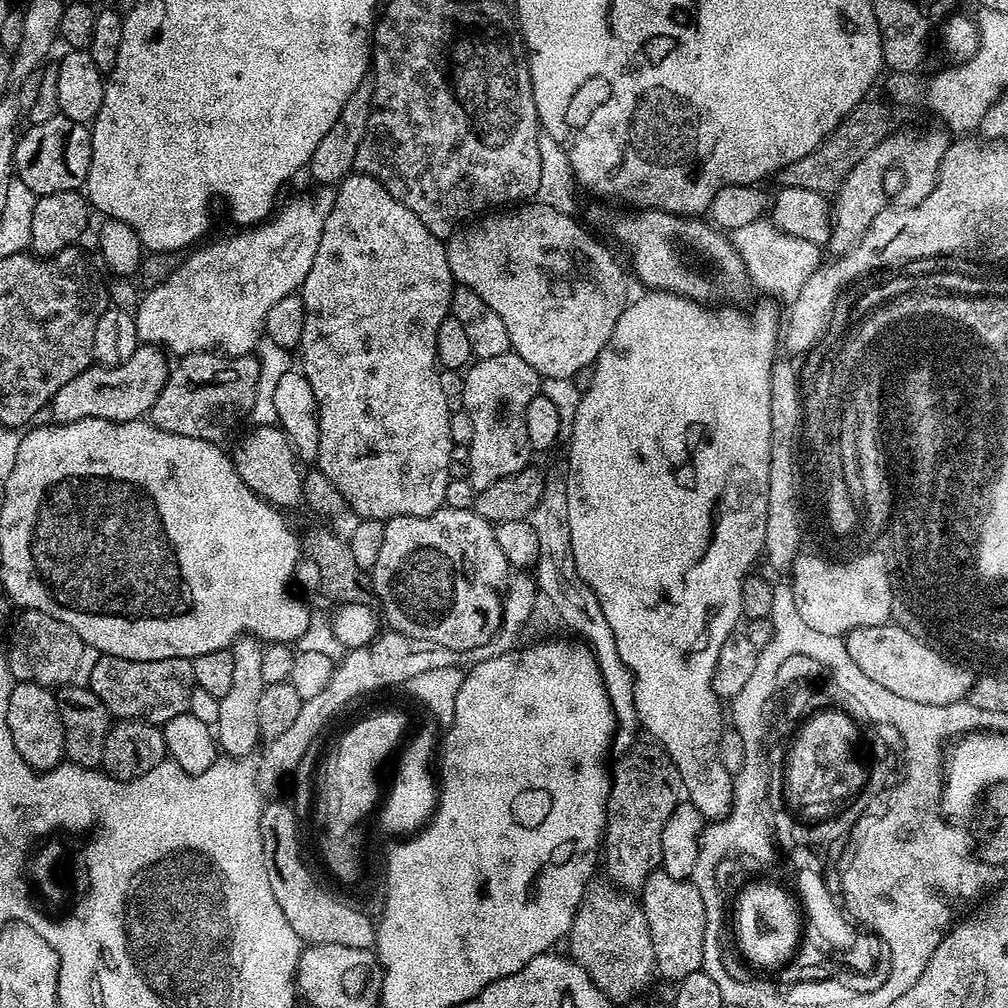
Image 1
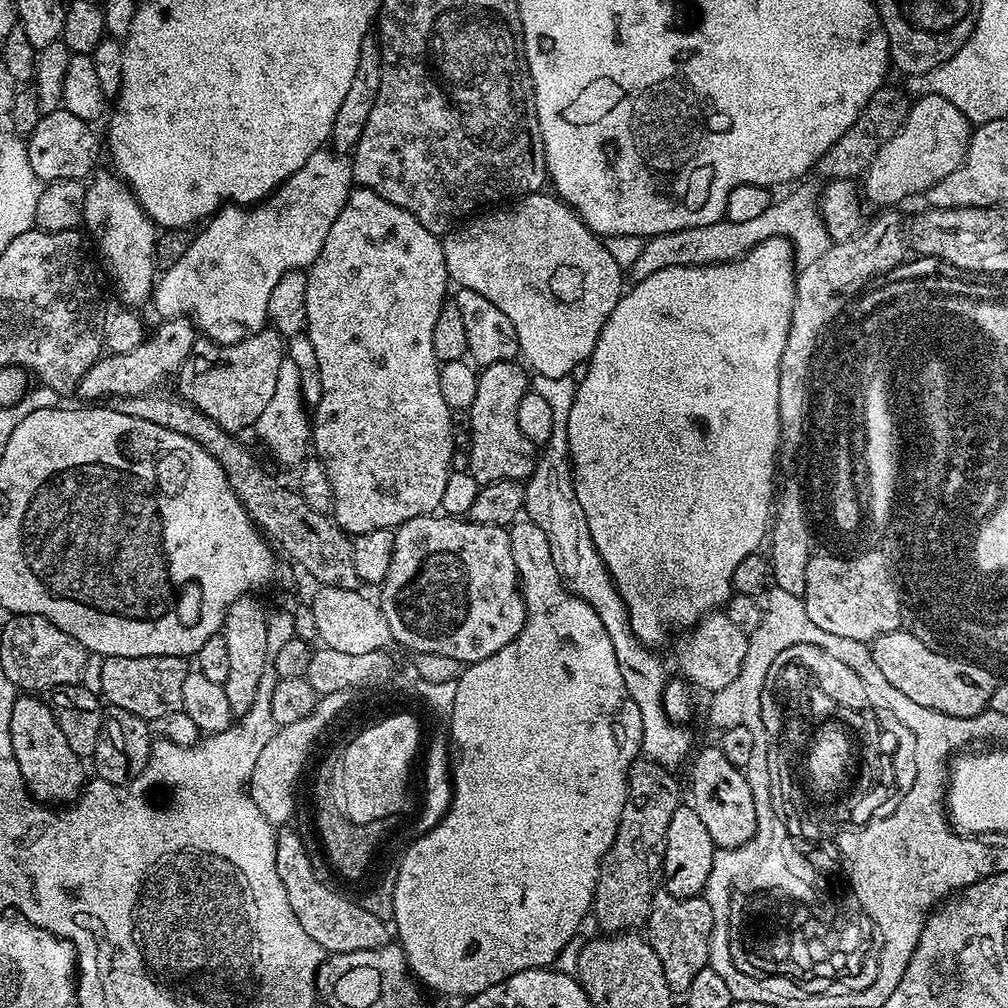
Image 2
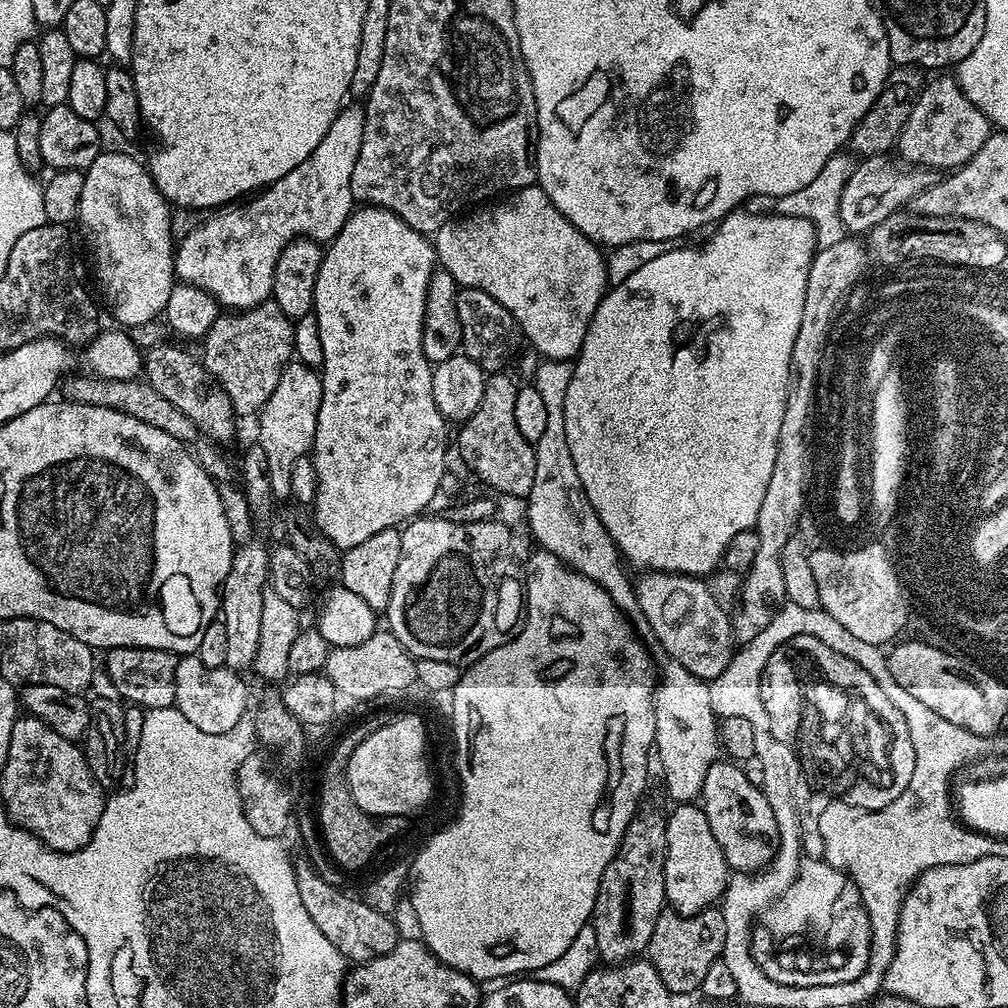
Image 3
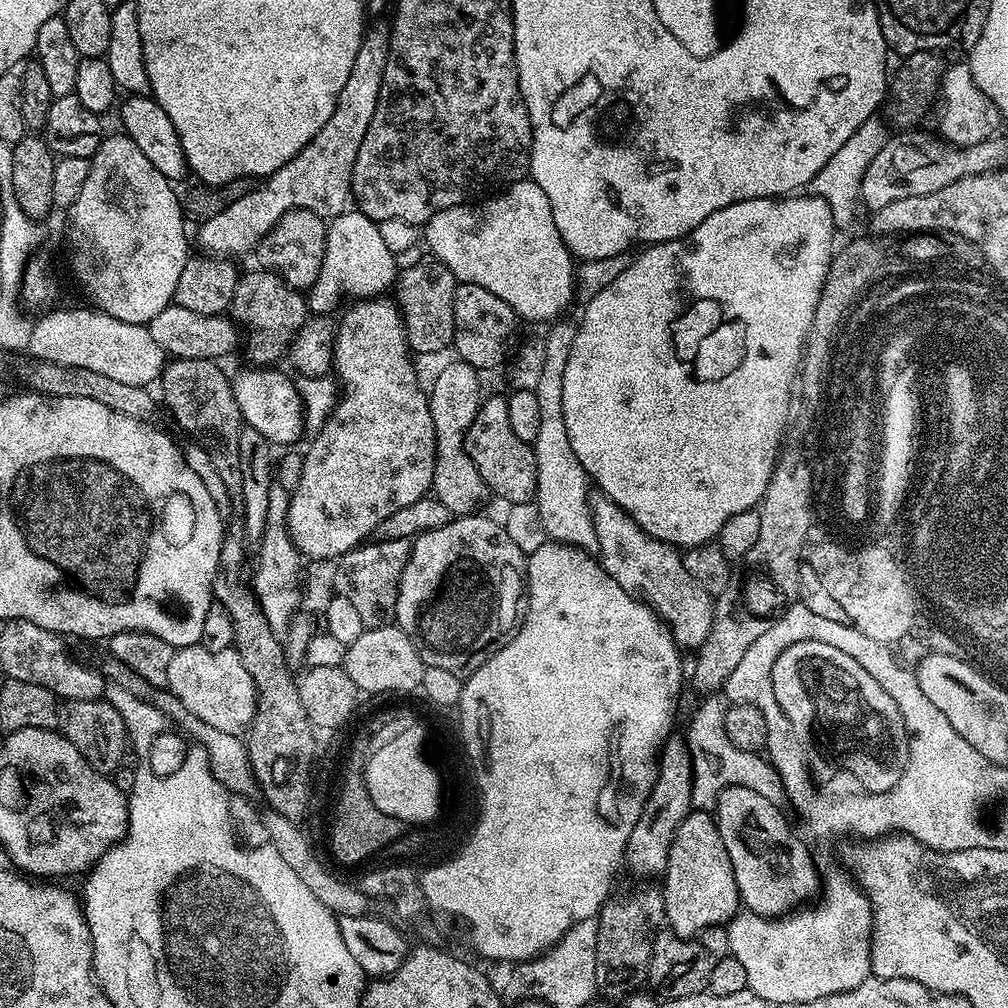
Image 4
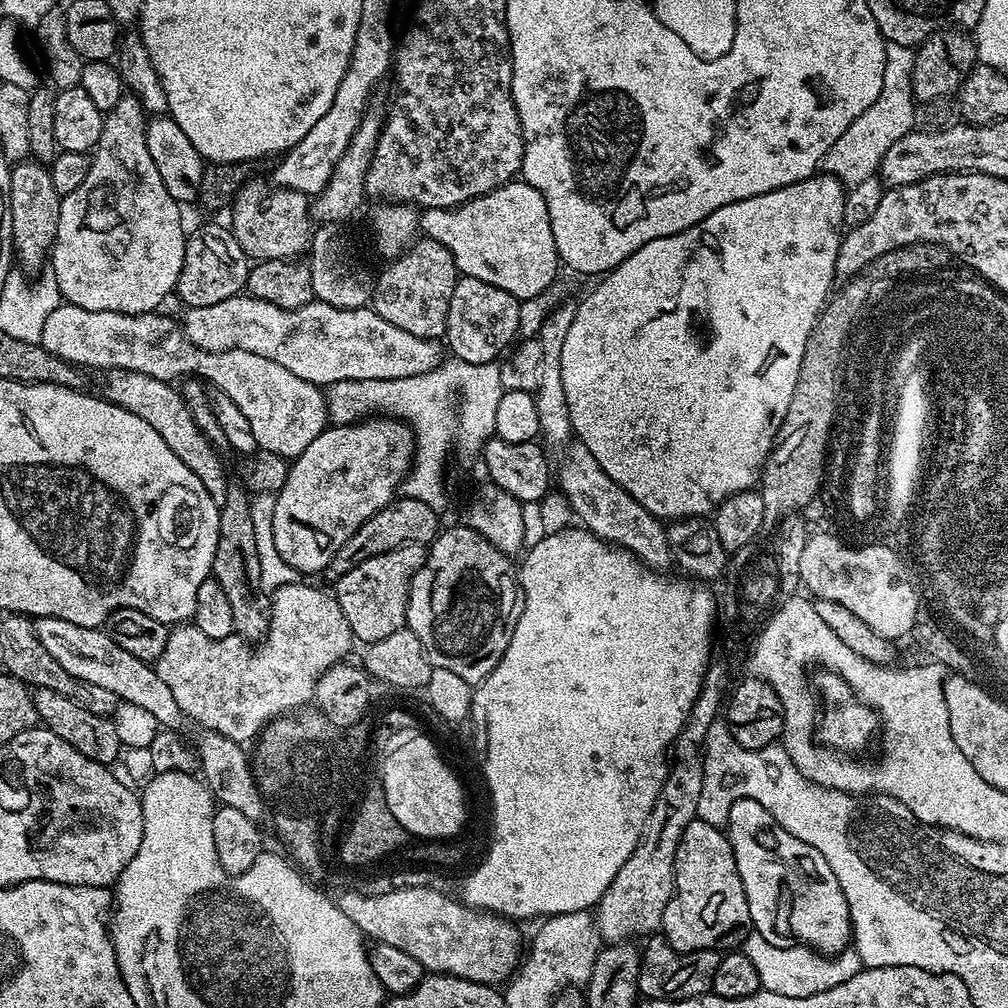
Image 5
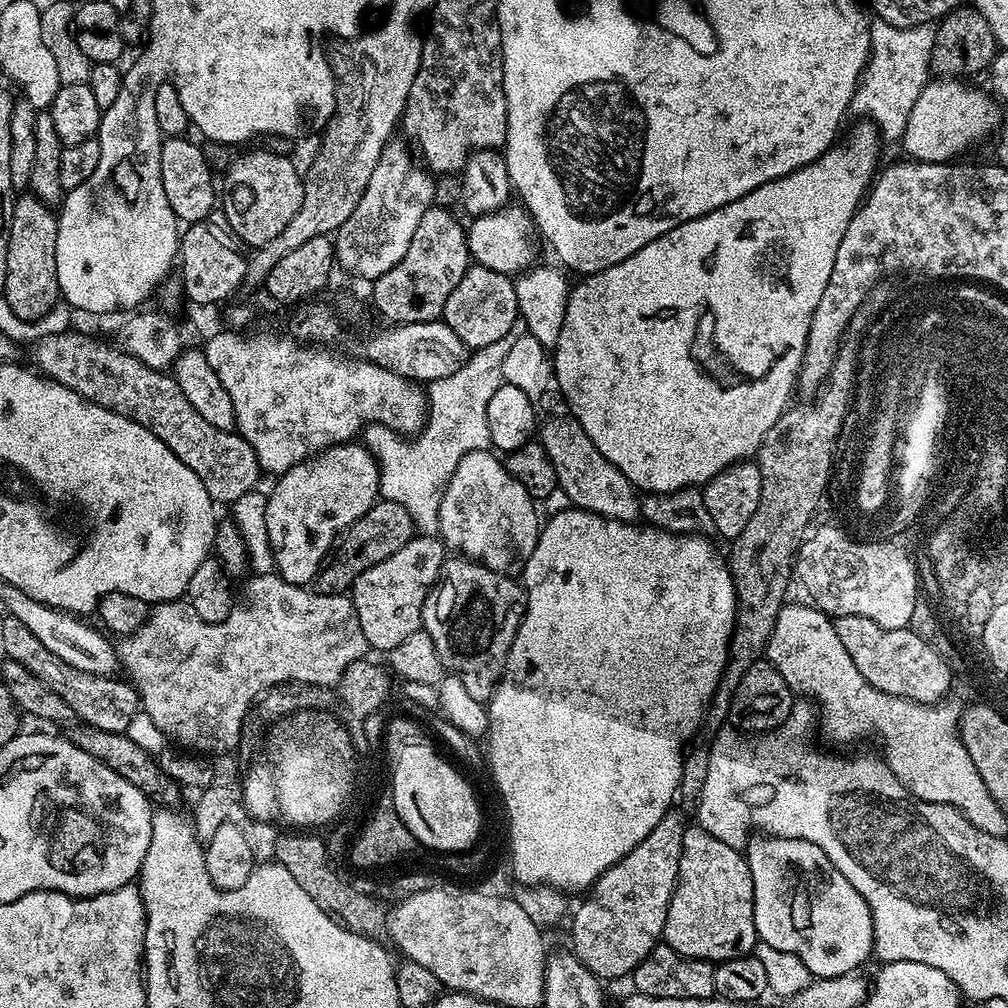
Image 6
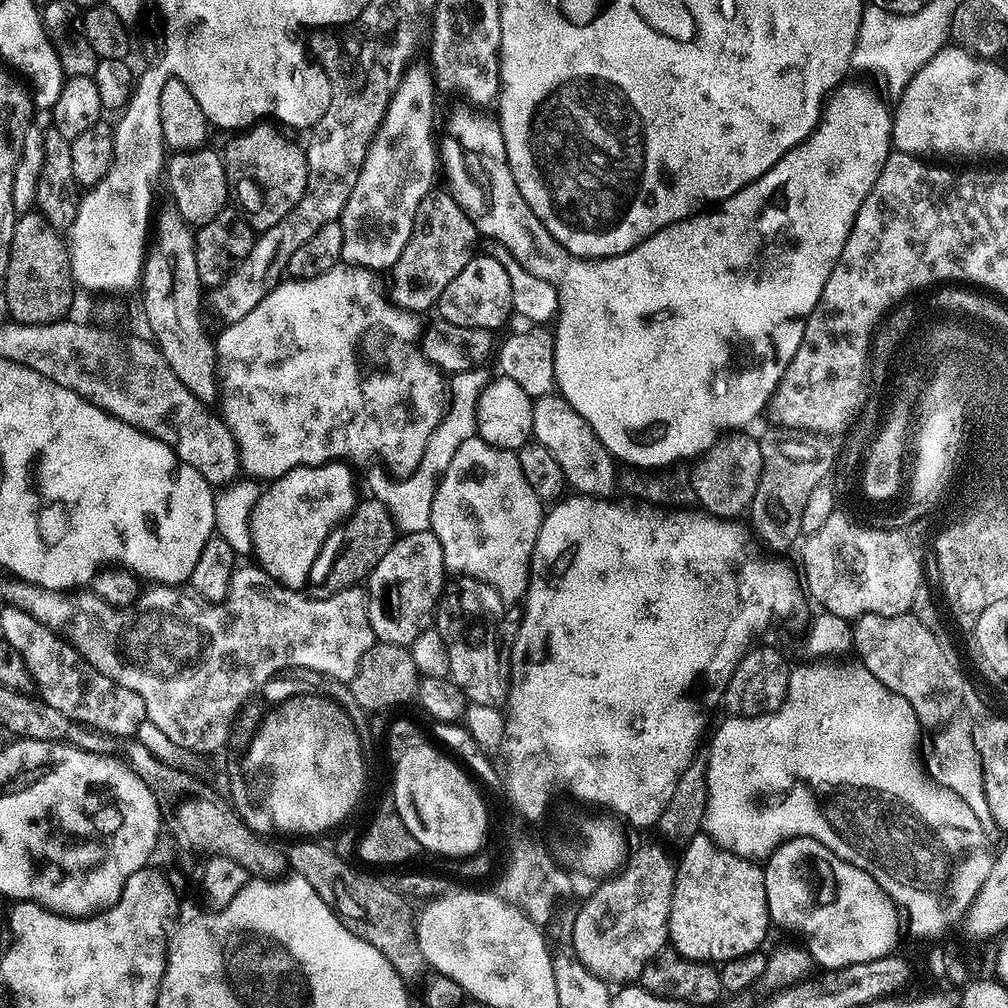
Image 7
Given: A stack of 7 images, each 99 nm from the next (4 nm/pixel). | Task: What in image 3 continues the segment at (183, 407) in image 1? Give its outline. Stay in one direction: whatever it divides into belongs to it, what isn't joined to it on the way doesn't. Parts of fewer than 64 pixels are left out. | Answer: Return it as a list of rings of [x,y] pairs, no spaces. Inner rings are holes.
[[[265,302],[217,316],[214,326],[202,337],[204,369],[220,385],[226,398],[230,398],[237,417],[255,417],[270,394],[274,394],[285,364],[294,356],[293,325],[294,321],[275,302]]]

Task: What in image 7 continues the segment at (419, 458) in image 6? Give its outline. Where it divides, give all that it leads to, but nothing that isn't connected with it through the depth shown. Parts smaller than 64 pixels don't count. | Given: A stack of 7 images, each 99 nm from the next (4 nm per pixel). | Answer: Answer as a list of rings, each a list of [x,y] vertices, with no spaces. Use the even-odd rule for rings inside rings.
[[[483,367],[471,368],[468,372],[457,372],[450,380],[450,403],[447,405],[440,425],[432,435],[432,442],[422,458],[418,470],[414,473],[416,484],[412,482],[397,482],[391,475],[372,476],[368,480],[371,495],[386,510],[390,510],[392,520],[401,533],[427,532],[430,529],[430,506],[434,506],[434,494],[440,485],[440,479],[446,474],[446,466],[450,466],[450,458],[458,451],[458,446],[466,442],[466,438],[476,435],[476,407],[482,390],[490,379],[489,373],[484,373]]]

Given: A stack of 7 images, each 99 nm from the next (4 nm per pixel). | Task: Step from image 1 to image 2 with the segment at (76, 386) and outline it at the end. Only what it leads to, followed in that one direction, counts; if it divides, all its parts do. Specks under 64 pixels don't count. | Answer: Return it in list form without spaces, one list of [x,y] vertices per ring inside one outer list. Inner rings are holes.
[[[173,316],[159,321],[156,329],[151,329],[144,340],[134,350],[126,354],[101,355],[90,370],[80,380],[78,396],[84,402],[104,402],[108,395],[112,398],[121,396],[147,396],[163,382],[167,376],[175,377],[186,362],[190,350],[196,345],[198,329],[187,316]]]

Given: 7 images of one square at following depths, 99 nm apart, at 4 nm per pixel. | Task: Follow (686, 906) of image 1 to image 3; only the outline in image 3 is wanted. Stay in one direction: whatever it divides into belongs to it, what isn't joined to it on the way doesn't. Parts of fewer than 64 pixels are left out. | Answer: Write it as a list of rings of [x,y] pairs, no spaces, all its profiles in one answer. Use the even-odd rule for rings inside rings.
[[[719,907],[707,908],[693,916],[665,910],[660,913],[658,922],[654,922],[646,956],[654,970],[658,970],[658,978],[662,978],[666,990],[680,997],[687,992],[695,993],[702,986],[702,978],[706,978],[710,966],[723,957],[725,946],[726,918]]]

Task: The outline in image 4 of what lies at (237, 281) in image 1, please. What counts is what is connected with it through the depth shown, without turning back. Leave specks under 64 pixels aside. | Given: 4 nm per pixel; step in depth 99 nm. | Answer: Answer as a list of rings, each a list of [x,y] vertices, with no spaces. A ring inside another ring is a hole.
[[[376,24],[364,33],[364,40],[358,46],[358,55],[354,57],[354,67],[350,69],[350,78],[346,78],[346,86],[342,86],[342,94],[338,94],[338,102],[334,106],[334,114],[318,134],[302,151],[294,154],[286,166],[282,166],[263,181],[261,186],[242,194],[238,202],[230,202],[222,214],[214,214],[214,218],[203,221],[200,228],[200,244],[205,253],[221,258],[237,258],[253,251],[260,239],[273,228],[290,210],[301,208],[325,218],[333,218],[349,207],[352,194],[352,171],[354,158],[358,158],[358,146],[362,146],[362,138],[366,138],[366,129],[370,127],[370,118],[374,118],[374,106],[378,106],[378,90],[382,90],[382,74],[386,74],[386,54],[388,53],[389,25]]]

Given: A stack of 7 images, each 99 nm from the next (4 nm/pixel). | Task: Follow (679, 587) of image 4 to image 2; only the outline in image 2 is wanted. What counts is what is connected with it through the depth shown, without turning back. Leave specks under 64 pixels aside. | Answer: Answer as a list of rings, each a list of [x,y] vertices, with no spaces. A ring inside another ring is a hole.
[[[723,611],[708,613],[681,636],[684,637],[676,644],[676,660],[684,671],[683,679],[689,685],[697,684],[705,694],[711,694],[722,690],[722,686],[730,686],[730,682],[738,678],[742,662],[746,662],[749,633],[738,630]]]

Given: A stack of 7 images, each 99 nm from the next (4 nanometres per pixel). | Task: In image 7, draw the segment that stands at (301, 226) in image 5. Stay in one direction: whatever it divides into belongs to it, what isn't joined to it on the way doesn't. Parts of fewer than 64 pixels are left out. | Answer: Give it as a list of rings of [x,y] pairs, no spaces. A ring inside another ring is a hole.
[[[257,122],[247,130],[237,131],[222,148],[224,169],[228,175],[231,195],[241,209],[244,207],[249,212],[247,222],[257,233],[265,232],[270,226],[282,222],[282,218],[286,218],[286,214],[290,214],[290,210],[298,206],[298,202],[308,191],[307,151],[301,145],[299,148],[290,137],[283,136],[279,130],[281,131],[275,123]]]

